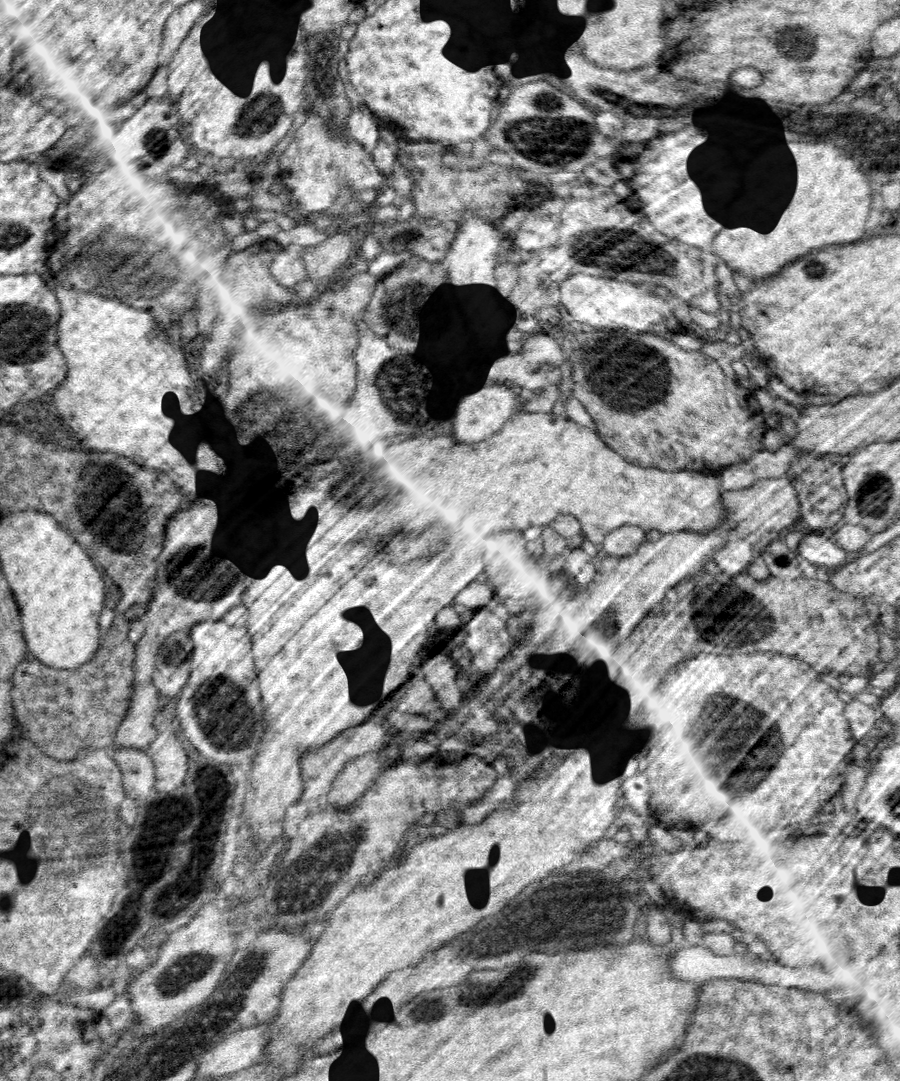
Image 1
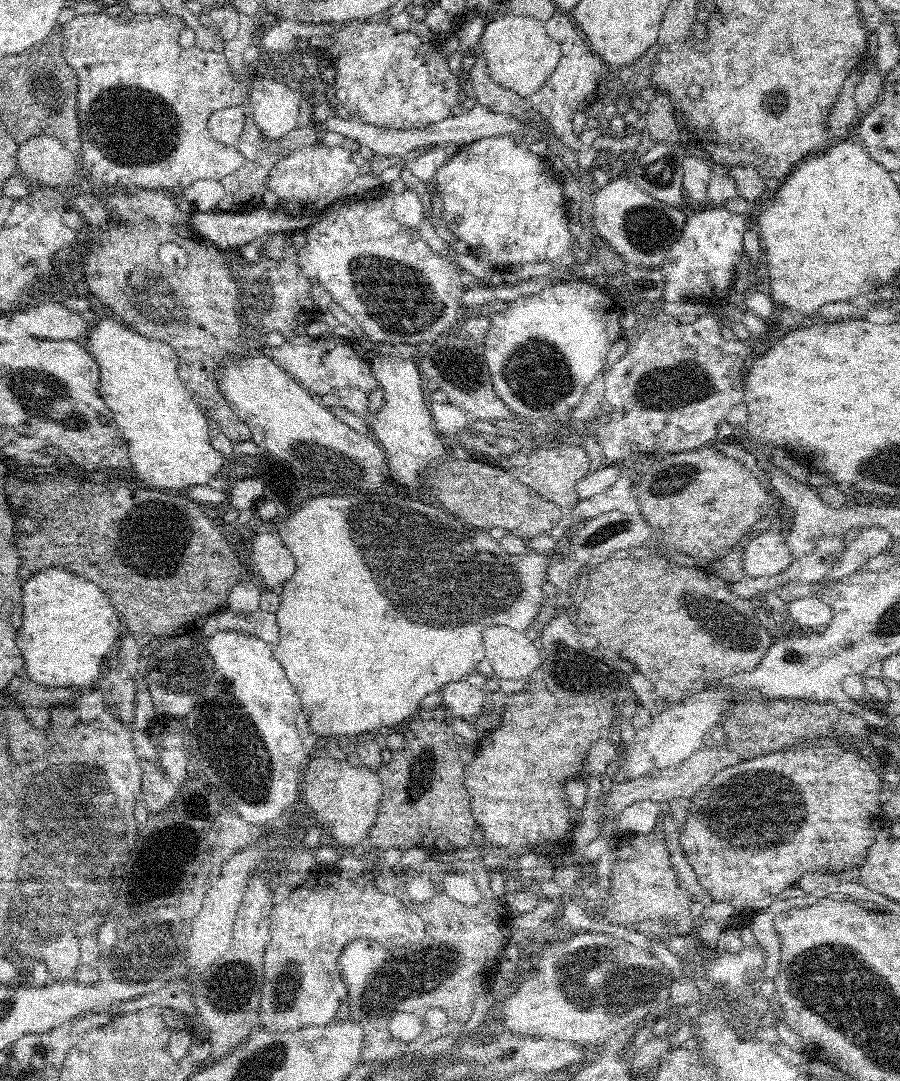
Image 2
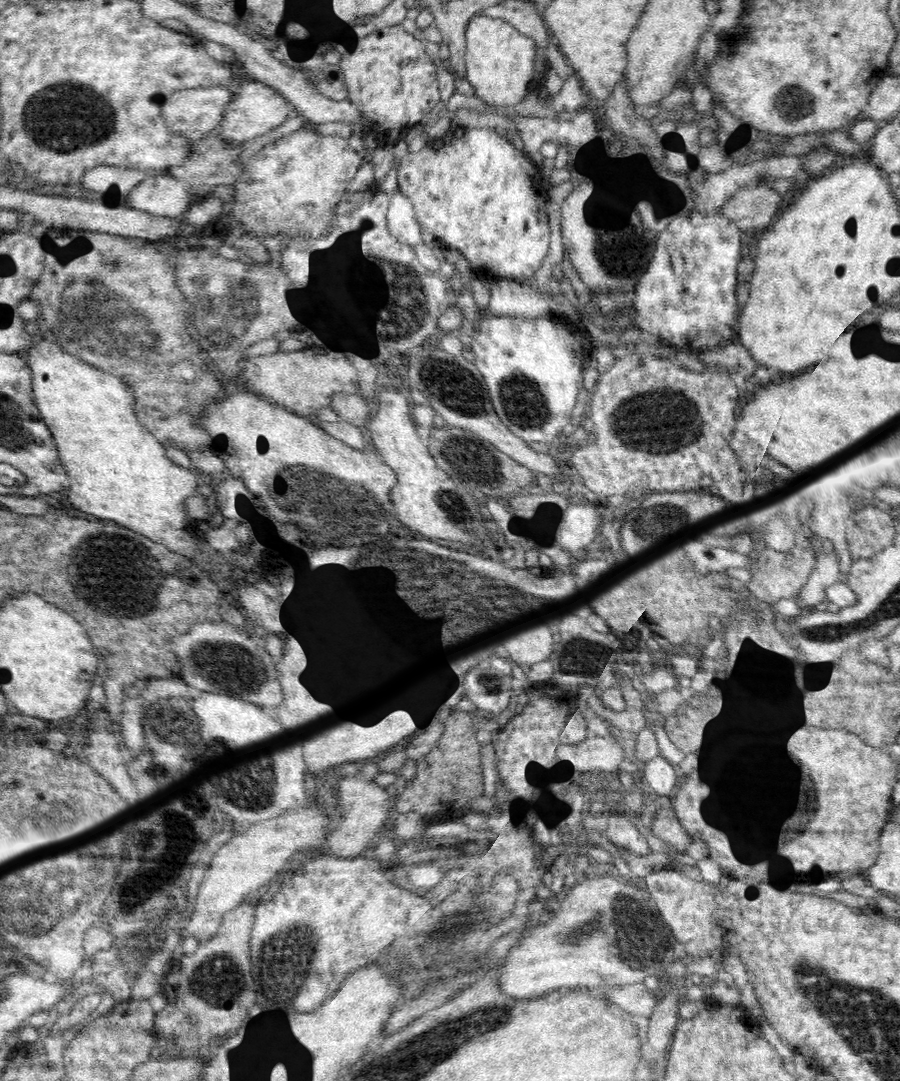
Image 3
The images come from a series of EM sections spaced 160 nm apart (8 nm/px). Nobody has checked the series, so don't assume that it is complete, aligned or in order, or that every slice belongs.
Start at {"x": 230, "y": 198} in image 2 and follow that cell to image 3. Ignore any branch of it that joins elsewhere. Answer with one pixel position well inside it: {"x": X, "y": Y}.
{"x": 212, "y": 166}

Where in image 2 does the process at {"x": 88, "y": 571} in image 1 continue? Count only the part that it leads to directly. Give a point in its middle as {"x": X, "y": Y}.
{"x": 70, "y": 625}

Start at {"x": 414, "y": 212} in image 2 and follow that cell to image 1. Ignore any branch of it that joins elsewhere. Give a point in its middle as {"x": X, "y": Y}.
{"x": 366, "y": 131}

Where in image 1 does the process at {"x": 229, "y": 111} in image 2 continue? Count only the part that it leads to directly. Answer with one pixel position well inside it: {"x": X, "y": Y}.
{"x": 185, "y": 17}

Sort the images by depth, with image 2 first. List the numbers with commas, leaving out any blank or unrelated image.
2, 3, 1

